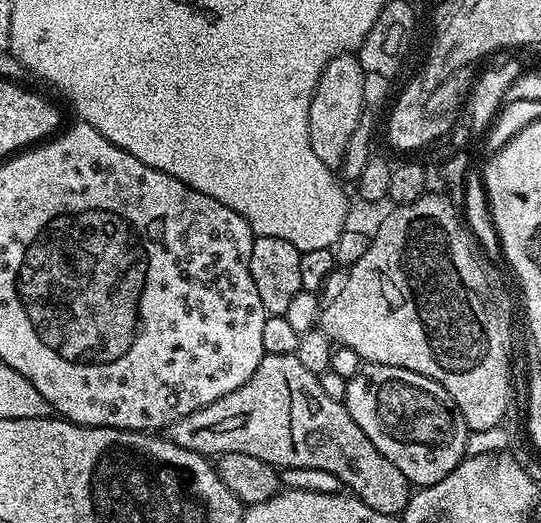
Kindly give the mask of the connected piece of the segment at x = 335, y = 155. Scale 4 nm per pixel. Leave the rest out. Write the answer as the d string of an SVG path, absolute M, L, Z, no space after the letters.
M354 53L342 54L329 60L325 72L321 72L321 80L317 80L317 88L309 104L309 144L313 144L317 160L321 160L326 166L339 168L343 165L349 140L365 113L363 101L367 98L367 82L368 75L363 73Z

